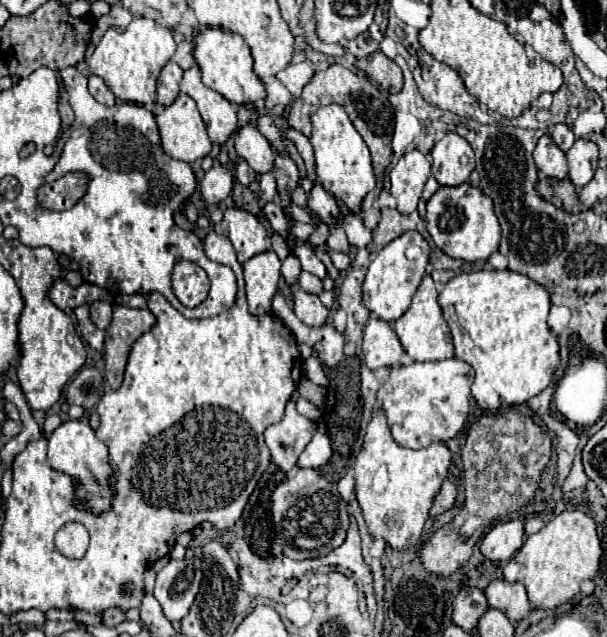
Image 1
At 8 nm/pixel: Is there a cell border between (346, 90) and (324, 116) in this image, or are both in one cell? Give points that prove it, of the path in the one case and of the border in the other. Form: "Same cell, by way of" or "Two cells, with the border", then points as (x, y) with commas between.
Two cells, with the border (309, 138), (311, 134), (310, 116), (312, 112), (317, 111), (319, 107), (324, 107), (331, 103), (341, 105), (369, 148), (376, 177)

